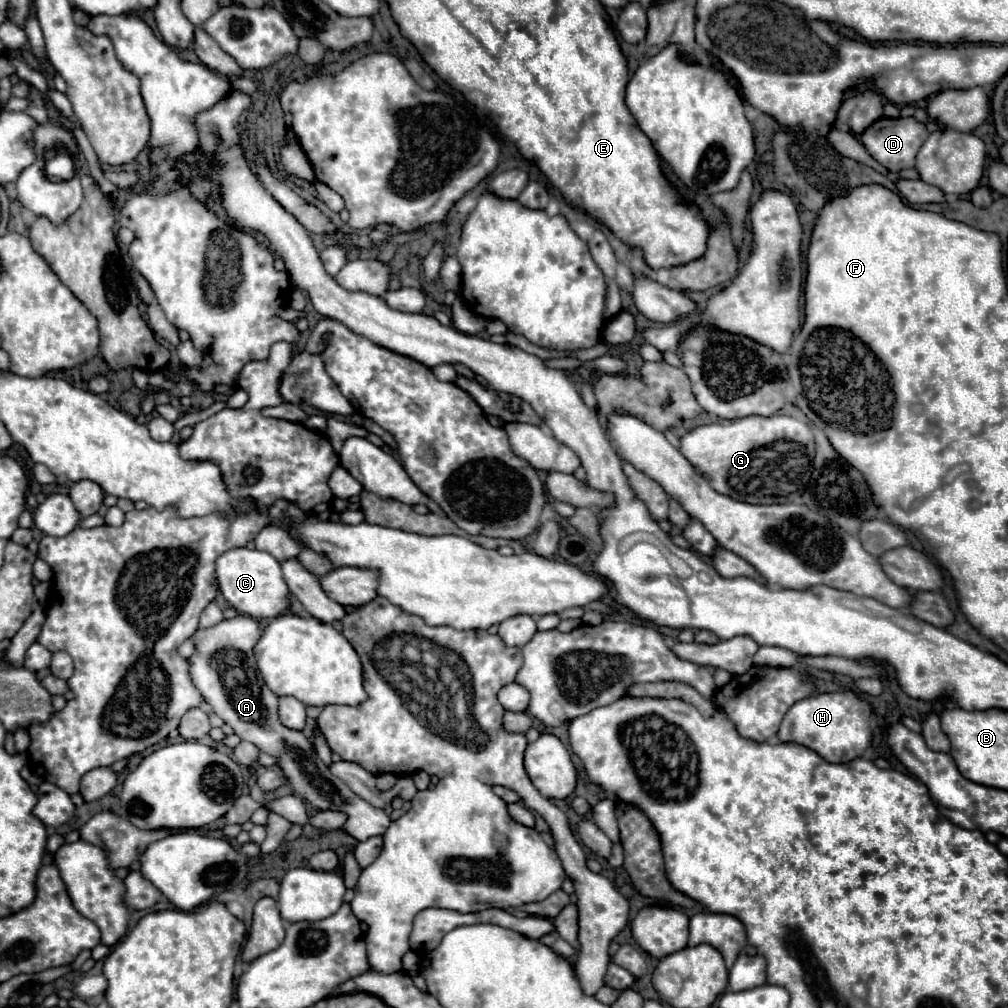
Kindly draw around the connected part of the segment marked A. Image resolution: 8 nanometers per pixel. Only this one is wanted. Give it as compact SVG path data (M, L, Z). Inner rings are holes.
M236 615L234 619L220 621L214 627L198 629L192 635L194 653L190 657L188 671L194 687L202 693L204 701L212 705L214 713L226 725L230 725L240 739L250 741L260 751L266 751L280 759L280 767L296 793L300 793L320 811L342 811L346 815L342 829L348 835L358 841L366 841L372 835L384 835L390 825L390 817L384 813L384 809L372 807L368 801L358 797L342 779L334 777L328 765L318 759L302 731L292 731L278 721L278 697L266 687L254 661L252 649L258 639L260 627L248 615Z

